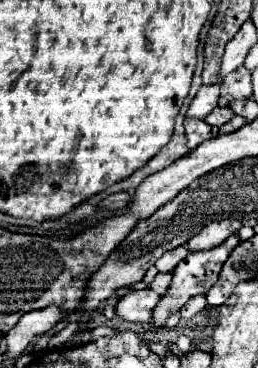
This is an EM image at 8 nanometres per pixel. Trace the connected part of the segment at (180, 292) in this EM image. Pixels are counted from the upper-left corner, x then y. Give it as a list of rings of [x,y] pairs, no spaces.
[[[233,234],[233,236],[229,236],[229,240],[225,240],[225,244],[221,244],[221,248],[211,248],[209,252],[189,252],[187,258],[181,260],[181,262],[177,264],[177,268],[173,270],[173,284],[171,284],[169,292],[159,300],[157,308],[153,310],[153,324],[155,324],[155,326],[163,326],[165,320],[167,320],[167,316],[179,312],[181,306],[183,306],[189,298],[193,298],[193,296],[197,296],[197,294],[205,294],[205,292],[217,282],[219,272],[221,272],[221,266],[225,264],[227,256],[233,252],[233,248],[235,248],[237,244],[239,244],[239,238]]]

